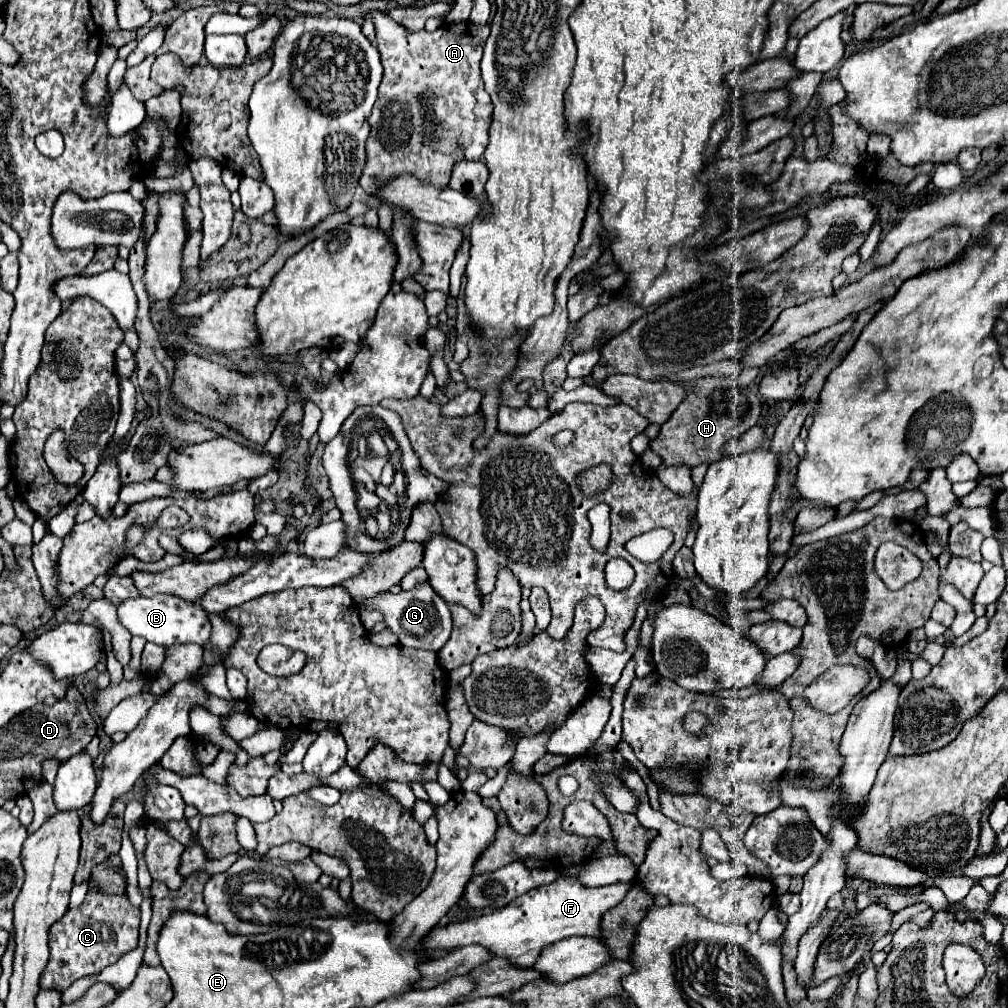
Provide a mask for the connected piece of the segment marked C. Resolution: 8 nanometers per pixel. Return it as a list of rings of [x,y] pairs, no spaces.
[[[91,889],[77,909],[69,909],[49,929],[49,963],[41,973],[41,987],[65,991],[81,977],[97,975],[103,967],[113,965],[119,955],[137,947],[139,941],[139,909],[127,897],[107,895]]]

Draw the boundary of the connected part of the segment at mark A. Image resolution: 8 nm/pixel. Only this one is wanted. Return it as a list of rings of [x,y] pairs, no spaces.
[[[373,11],[371,15],[377,31],[375,47],[381,53],[383,79],[367,121],[371,133],[365,143],[367,161],[359,185],[365,193],[373,193],[387,177],[413,173],[443,189],[457,161],[481,159],[487,147],[493,105],[483,89],[479,61],[489,27],[467,21],[443,23],[433,33],[409,33],[381,11]]]

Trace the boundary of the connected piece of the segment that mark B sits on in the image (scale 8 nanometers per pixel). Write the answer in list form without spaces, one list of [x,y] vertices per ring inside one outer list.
[[[153,595],[153,597],[135,597],[129,601],[123,601],[117,607],[119,623],[131,633],[139,635],[149,643],[169,647],[175,643],[197,643],[203,645],[209,639],[211,625],[209,615],[197,605],[189,601],[181,601],[179,597],[169,595]]]

